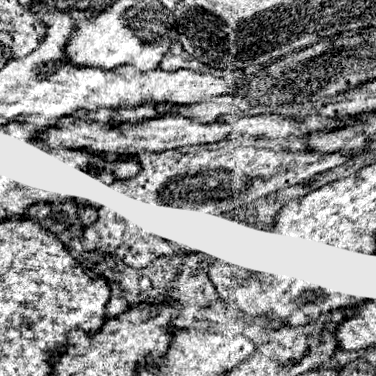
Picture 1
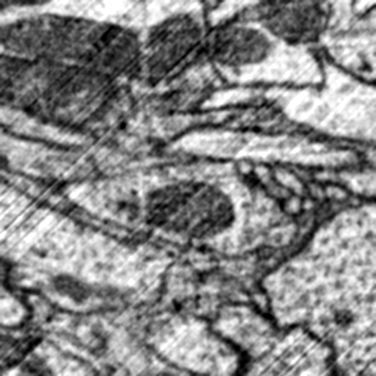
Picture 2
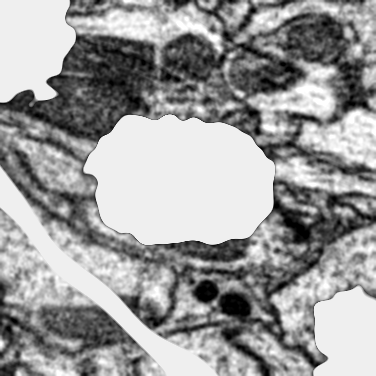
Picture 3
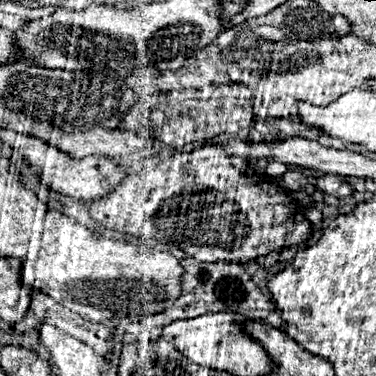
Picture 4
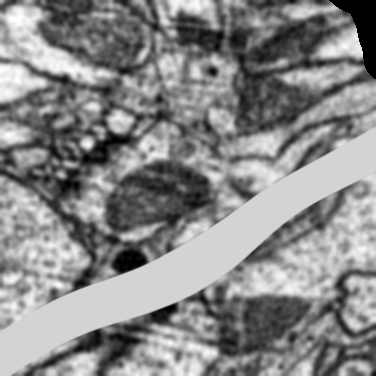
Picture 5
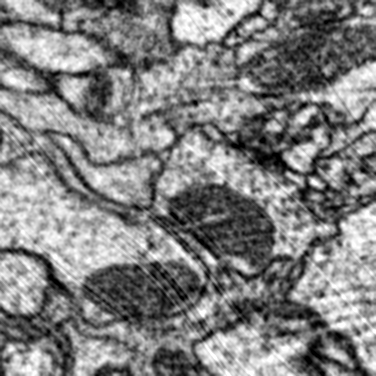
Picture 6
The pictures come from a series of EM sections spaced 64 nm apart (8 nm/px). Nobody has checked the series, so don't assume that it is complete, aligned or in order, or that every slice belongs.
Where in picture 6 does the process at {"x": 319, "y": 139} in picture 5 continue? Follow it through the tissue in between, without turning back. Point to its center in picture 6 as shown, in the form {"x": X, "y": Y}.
{"x": 129, "y": 184}

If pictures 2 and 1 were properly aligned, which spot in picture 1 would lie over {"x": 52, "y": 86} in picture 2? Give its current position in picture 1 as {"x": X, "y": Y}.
{"x": 327, "y": 60}

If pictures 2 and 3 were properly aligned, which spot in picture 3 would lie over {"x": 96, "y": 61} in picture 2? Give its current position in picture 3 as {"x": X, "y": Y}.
{"x": 107, "y": 72}

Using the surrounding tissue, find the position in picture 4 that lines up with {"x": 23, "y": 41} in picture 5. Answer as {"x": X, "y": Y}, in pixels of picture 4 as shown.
{"x": 349, "y": 73}

